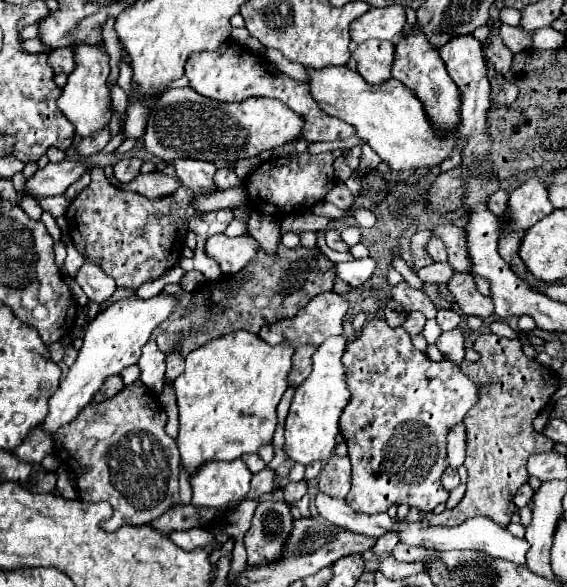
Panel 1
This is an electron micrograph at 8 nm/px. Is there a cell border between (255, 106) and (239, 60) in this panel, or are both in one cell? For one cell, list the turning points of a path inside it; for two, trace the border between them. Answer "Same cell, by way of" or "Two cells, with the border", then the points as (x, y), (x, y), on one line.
Two cells, with the border (211, 99), (221, 102), (242, 102), (250, 97), (274, 98), (279, 99), (284, 105), (287, 105), (295, 112)

